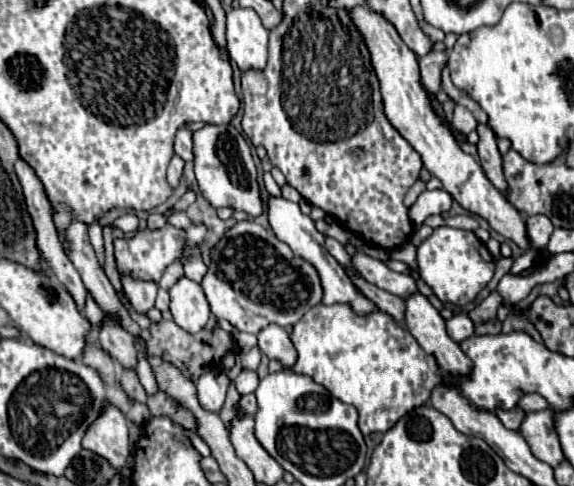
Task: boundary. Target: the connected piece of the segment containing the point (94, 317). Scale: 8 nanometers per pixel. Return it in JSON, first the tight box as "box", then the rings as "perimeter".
{"box":[84,293,102,329],"perimeter":[[[88,293],[88,297],[86,297],[86,305],[84,305],[84,315],[88,317],[88,321],[92,323],[92,327],[94,329],[98,329],[98,325],[100,325],[100,321],[102,321],[102,309],[96,305],[96,301],[94,301],[94,297]]]}

